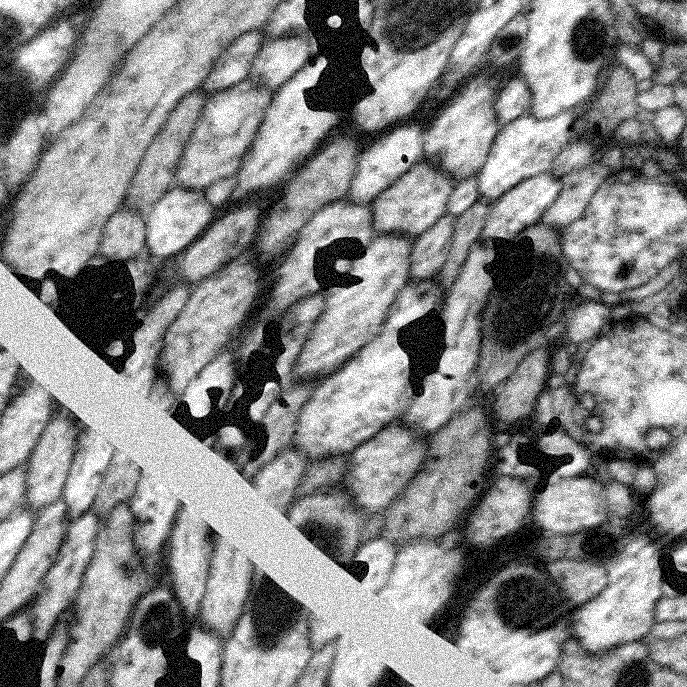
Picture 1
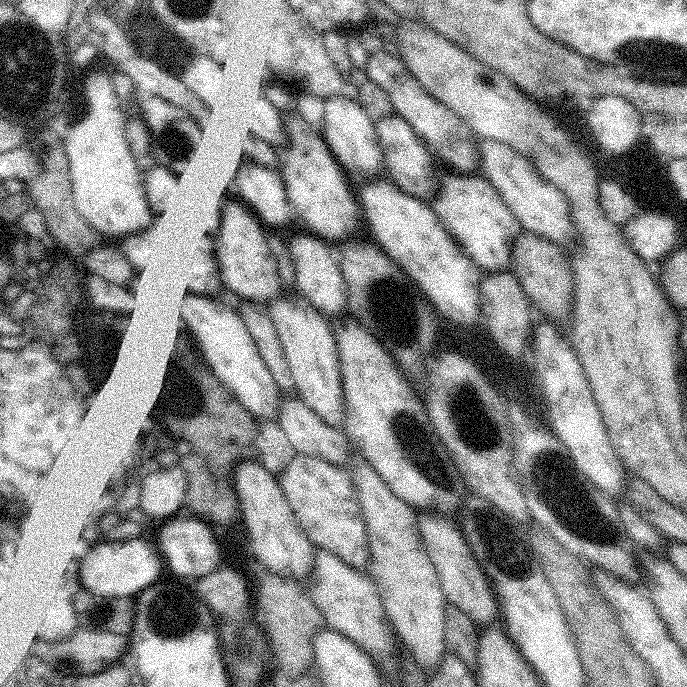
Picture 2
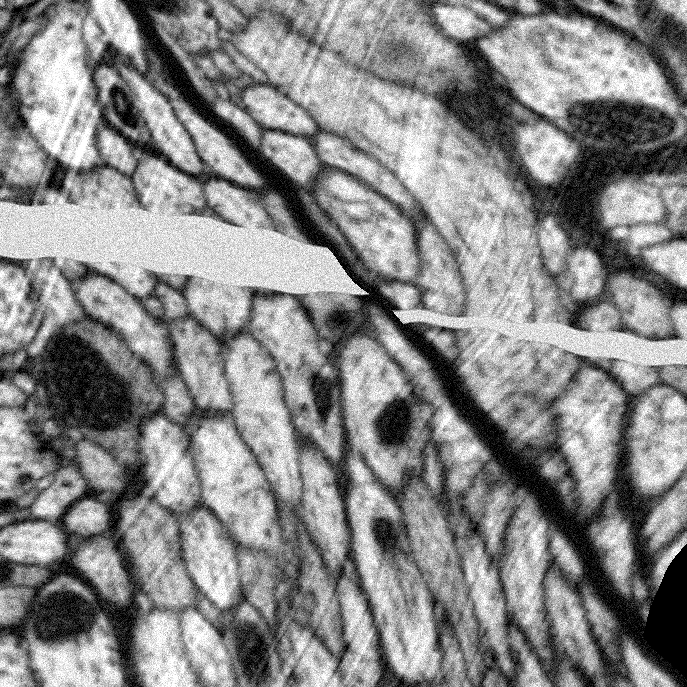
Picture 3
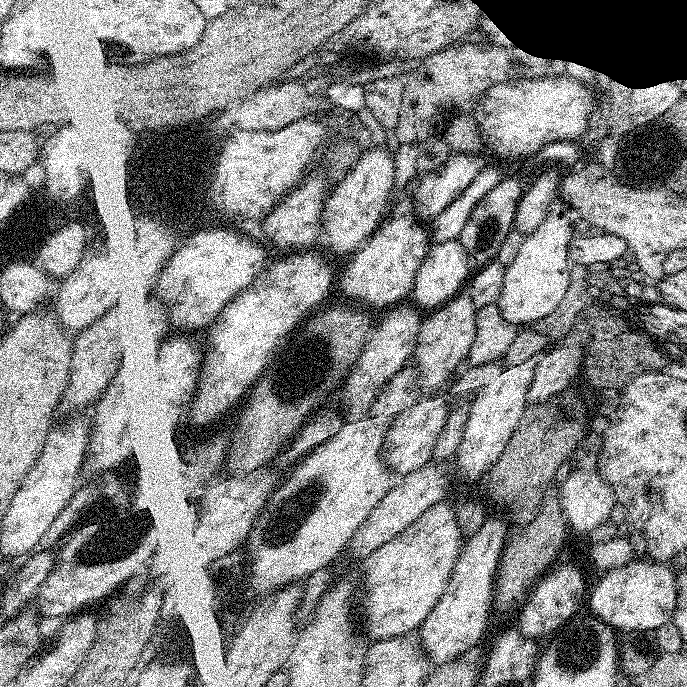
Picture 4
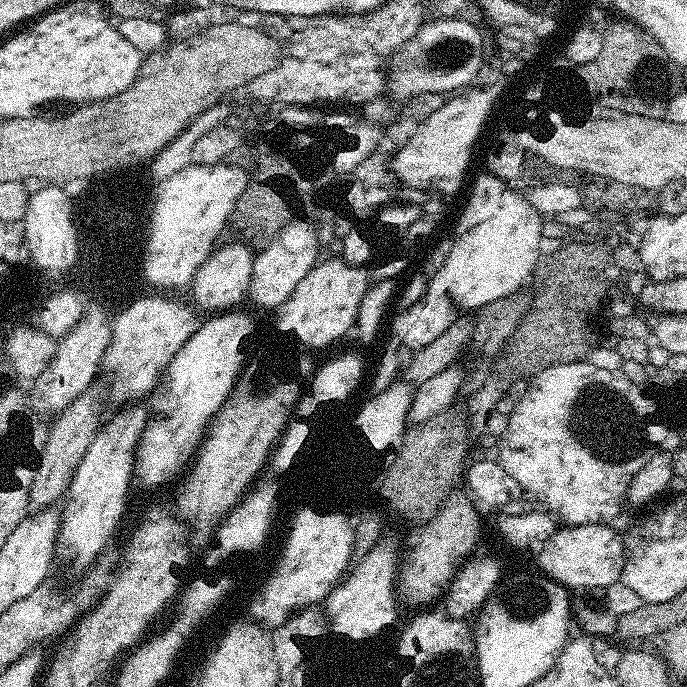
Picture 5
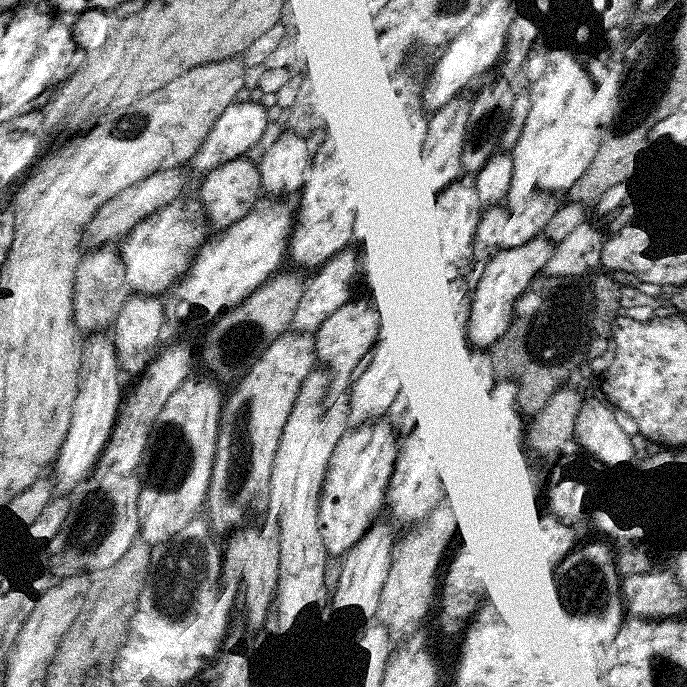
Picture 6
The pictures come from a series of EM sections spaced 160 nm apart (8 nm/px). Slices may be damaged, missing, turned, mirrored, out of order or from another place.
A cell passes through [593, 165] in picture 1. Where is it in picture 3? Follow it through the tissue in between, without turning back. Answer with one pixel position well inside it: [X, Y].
[58, 305]

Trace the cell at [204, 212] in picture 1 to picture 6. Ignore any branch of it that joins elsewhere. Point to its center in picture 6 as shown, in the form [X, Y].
[136, 340]

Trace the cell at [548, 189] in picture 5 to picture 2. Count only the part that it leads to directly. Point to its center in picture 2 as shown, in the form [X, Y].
[14, 165]

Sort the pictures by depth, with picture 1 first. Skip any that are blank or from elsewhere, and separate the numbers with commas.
1, 3, 6, 2, 4, 5

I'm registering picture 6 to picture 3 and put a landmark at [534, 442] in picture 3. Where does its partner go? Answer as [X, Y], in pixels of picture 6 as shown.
[25, 449]

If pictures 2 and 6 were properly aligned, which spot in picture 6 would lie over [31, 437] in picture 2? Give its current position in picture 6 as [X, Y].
[658, 388]

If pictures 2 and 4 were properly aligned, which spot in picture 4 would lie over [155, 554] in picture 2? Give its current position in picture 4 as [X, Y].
[591, 590]

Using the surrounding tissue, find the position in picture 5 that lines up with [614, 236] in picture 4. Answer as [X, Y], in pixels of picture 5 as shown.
[604, 175]

